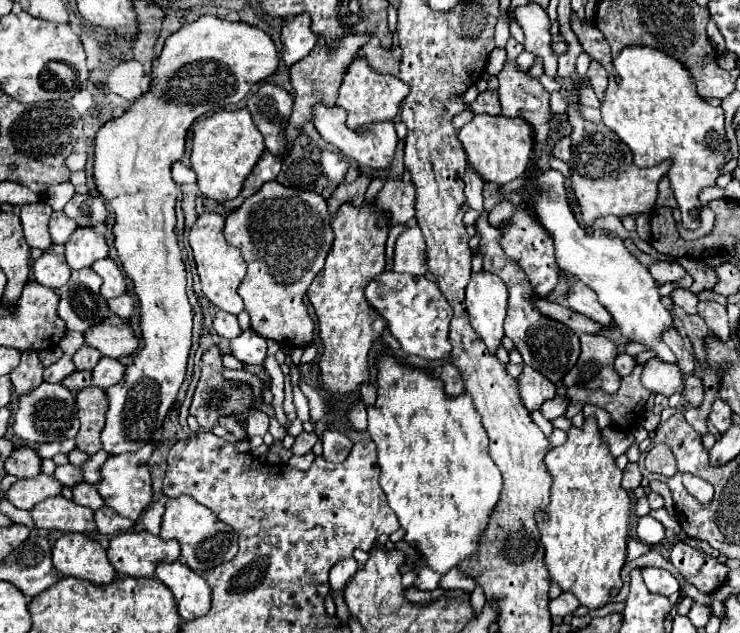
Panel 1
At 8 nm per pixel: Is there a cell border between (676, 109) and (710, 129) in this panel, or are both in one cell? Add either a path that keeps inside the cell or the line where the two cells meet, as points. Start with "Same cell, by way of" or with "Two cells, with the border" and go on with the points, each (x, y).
Same cell, by way of (698, 108)

